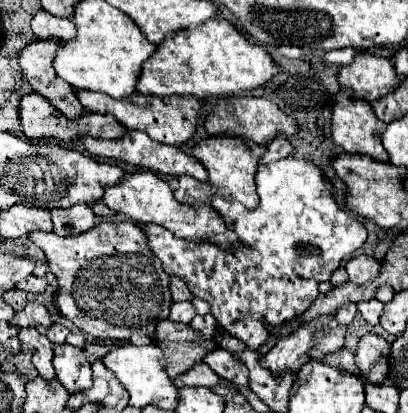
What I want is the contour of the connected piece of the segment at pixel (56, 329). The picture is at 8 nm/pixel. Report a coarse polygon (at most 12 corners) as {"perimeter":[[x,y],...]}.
{"perimeter":[[53,323],[45,335],[53,345],[65,343],[69,329]]}

